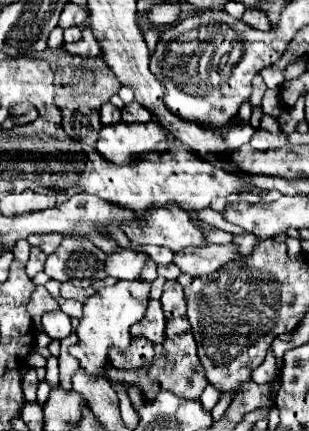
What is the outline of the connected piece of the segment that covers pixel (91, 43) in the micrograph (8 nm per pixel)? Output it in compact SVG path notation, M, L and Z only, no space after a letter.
M89 27L83 29L83 39L81 41L77 41L77 43L63 43L63 49L67 49L67 53L75 53L75 55L91 55L91 57L101 55L101 47L95 41L95 37L93 37Z

